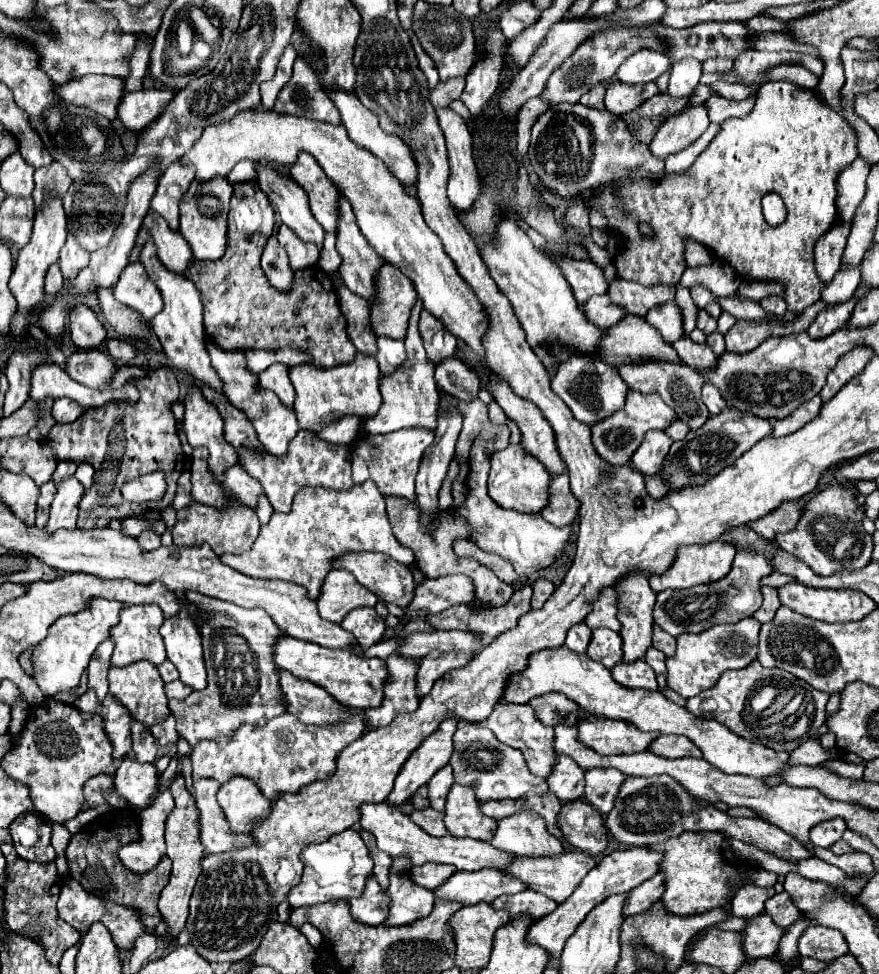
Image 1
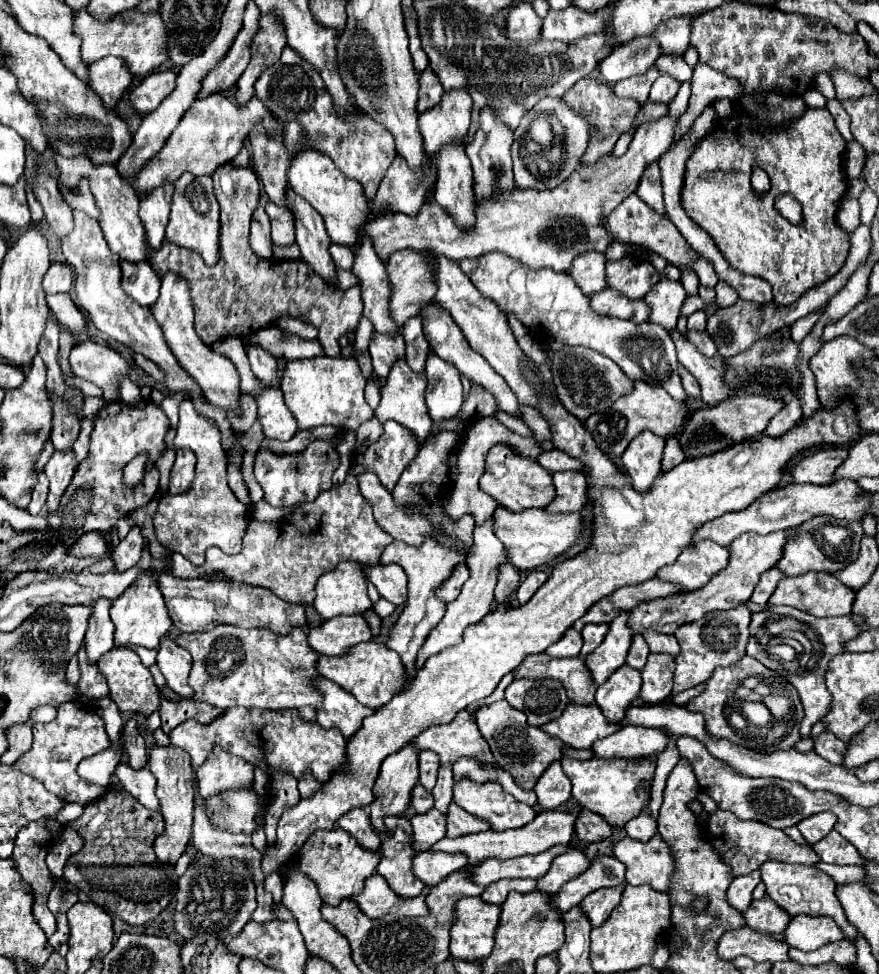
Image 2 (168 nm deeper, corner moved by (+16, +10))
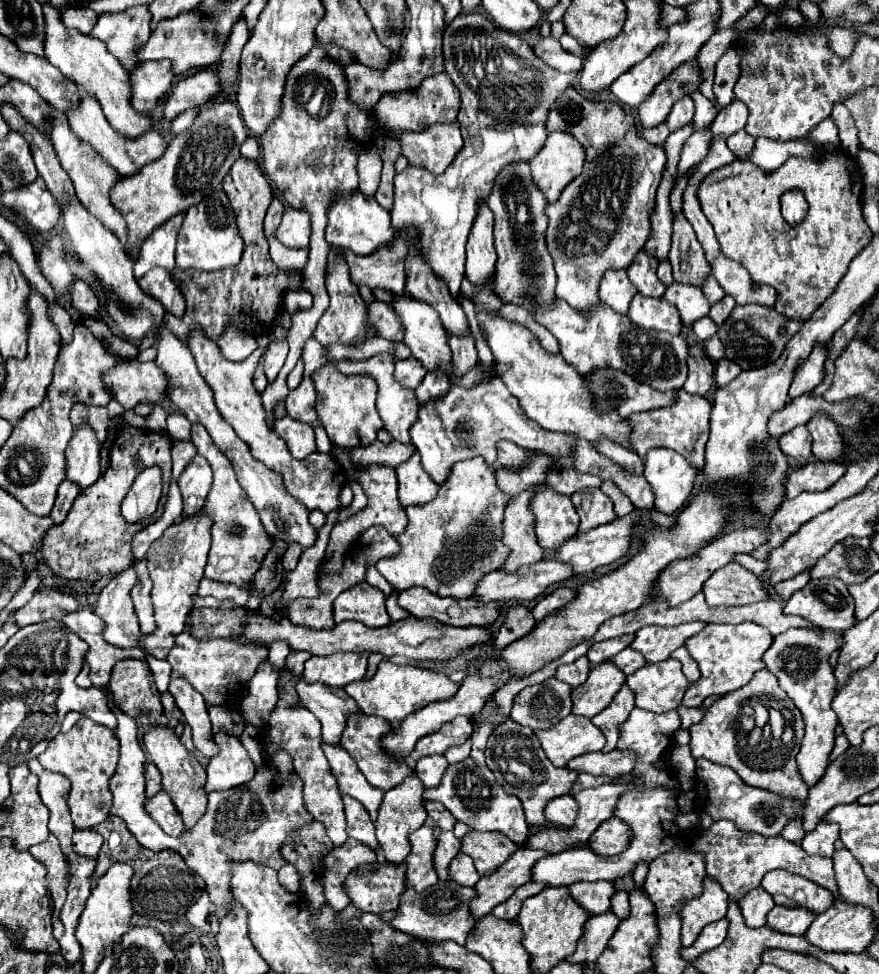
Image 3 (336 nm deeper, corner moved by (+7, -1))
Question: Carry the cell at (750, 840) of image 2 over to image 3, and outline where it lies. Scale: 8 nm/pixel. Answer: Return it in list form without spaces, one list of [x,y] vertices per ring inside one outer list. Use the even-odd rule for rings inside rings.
[[[717,821],[707,831],[701,832],[692,847],[705,855],[707,874],[723,887],[723,891],[729,893],[729,899],[733,901],[739,901],[747,891],[759,887],[763,875],[773,869],[785,869],[789,873],[807,877],[813,883],[829,889],[839,899],[833,861],[829,857],[811,857],[803,851],[801,845],[791,843],[783,837],[763,837],[745,831],[741,833],[737,831],[737,825],[733,821]]]

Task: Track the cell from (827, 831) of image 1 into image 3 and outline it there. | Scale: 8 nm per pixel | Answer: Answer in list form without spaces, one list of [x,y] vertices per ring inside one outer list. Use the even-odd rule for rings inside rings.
[[[819,823],[817,829],[809,831],[809,835],[805,835],[805,839],[801,841],[801,847],[809,853],[809,855],[823,855],[823,857],[831,857],[835,853],[835,841],[839,839],[839,827],[837,823]]]

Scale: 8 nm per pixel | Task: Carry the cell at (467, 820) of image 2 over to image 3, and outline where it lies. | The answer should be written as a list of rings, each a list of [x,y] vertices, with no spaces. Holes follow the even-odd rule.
[[[471,831],[461,839],[461,851],[473,857],[479,875],[491,873],[515,849],[517,845],[511,839],[505,839],[505,835],[497,835],[495,831],[489,831],[489,833]]]

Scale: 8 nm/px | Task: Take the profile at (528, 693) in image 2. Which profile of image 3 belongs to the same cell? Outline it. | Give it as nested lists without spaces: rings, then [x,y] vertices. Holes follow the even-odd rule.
[[[555,677],[539,685],[525,687],[515,695],[511,719],[531,729],[549,729],[571,715],[571,691],[573,687]]]

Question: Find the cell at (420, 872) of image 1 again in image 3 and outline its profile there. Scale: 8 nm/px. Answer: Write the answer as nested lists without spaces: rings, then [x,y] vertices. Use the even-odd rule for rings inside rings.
[[[457,853],[457,857],[449,863],[449,879],[465,887],[475,887],[475,883],[479,881],[479,873],[473,865],[473,859],[465,853]]]

